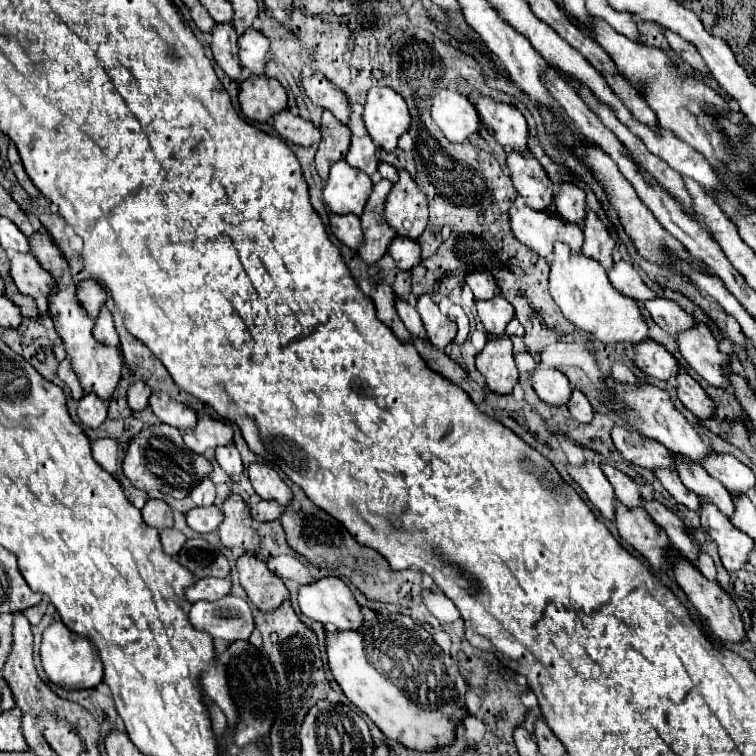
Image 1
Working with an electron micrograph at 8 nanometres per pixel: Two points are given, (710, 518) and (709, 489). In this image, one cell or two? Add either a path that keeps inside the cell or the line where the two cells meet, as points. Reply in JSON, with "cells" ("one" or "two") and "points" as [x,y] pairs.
{"cells":"two","points":[[701,500],[711,502],[712,505],[716,506],[716,509],[719,509],[723,514],[725,514],[725,516],[730,517]]}

